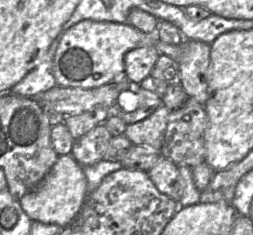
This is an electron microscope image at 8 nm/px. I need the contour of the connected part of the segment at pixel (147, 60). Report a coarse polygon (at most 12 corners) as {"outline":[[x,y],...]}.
{"outline":[[154,44],[124,57],[124,76],[146,83],[160,53]]}

